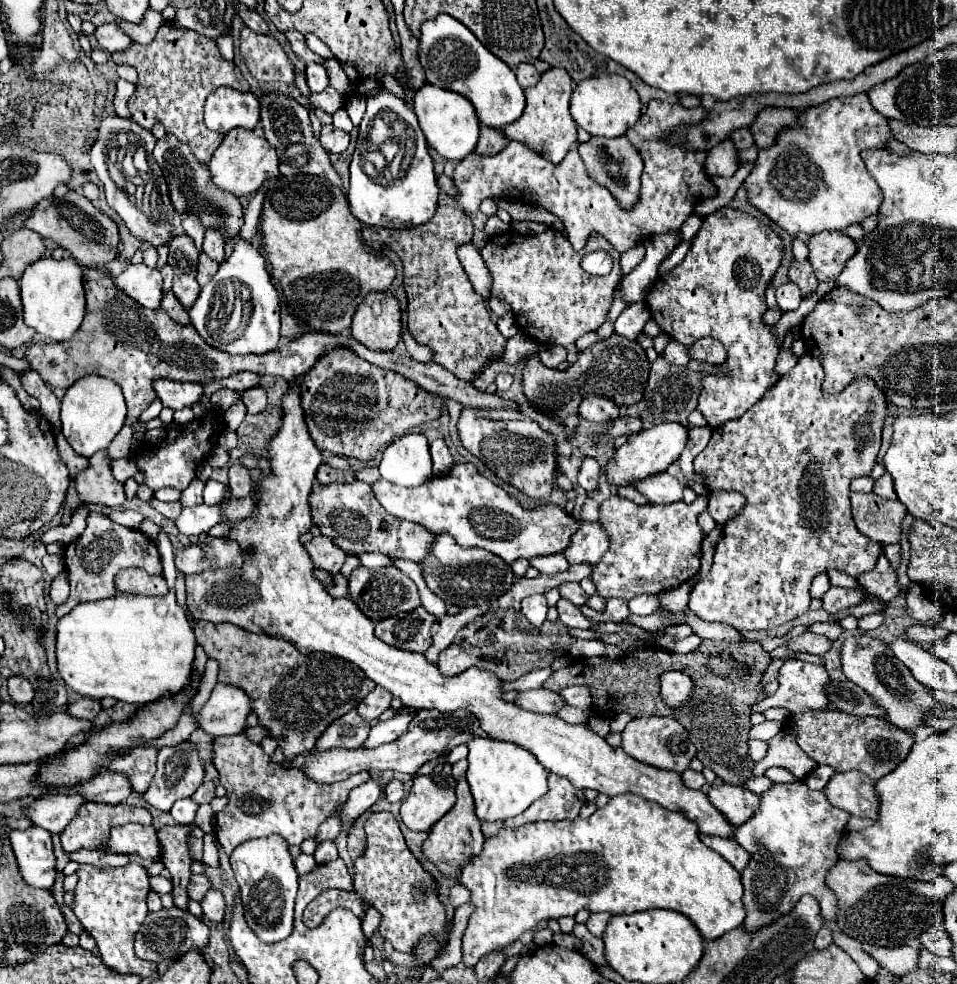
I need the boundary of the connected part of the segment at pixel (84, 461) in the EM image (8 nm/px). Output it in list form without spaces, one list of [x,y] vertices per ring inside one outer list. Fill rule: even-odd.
[[[62,434],[56,436],[56,444],[58,444],[58,450],[60,450],[62,460],[66,462],[69,472],[69,486],[72,486],[74,484],[74,476],[76,476],[78,472],[85,470],[86,466],[88,466],[88,458],[76,454],[76,452],[70,448],[70,444],[64,440]]]

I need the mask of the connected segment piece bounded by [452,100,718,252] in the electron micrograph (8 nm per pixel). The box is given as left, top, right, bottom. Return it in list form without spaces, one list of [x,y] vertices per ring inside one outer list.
[[[650,100],[646,112],[626,132],[626,138],[638,148],[644,160],[642,172],[642,188],[636,206],[624,210],[612,192],[600,184],[596,184],[586,172],[582,172],[582,160],[572,148],[560,164],[546,162],[542,154],[536,150],[528,150],[522,142],[510,142],[502,152],[494,156],[470,154],[454,168],[454,188],[456,188],[456,204],[468,214],[476,214],[478,206],[484,198],[514,198],[524,200],[528,204],[542,206],[556,214],[564,226],[568,240],[574,250],[584,246],[584,240],[592,232],[600,232],[618,252],[626,252],[636,244],[642,244],[644,238],[652,234],[668,234],[668,230],[678,230],[684,218],[690,216],[694,204],[704,198],[718,196],[718,188],[714,184],[714,176],[704,170],[706,150],[684,150],[682,146],[674,146],[670,136],[680,126],[692,126],[706,118],[708,110],[704,106],[698,108],[682,108],[680,104],[668,104],[660,100]]]

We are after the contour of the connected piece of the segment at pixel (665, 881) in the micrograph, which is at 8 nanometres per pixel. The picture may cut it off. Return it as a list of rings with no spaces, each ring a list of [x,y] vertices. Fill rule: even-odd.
[[[638,794],[614,796],[604,808],[598,808],[588,818],[534,822],[516,830],[500,830],[496,838],[488,838],[482,852],[462,868],[460,884],[470,890],[470,904],[474,906],[462,936],[462,962],[466,966],[476,966],[484,954],[516,942],[542,920],[576,916],[582,908],[608,912],[612,916],[644,912],[650,908],[676,910],[688,916],[708,940],[740,926],[746,916],[740,874],[720,854],[702,844],[696,824],[688,822],[684,814],[664,810]]]

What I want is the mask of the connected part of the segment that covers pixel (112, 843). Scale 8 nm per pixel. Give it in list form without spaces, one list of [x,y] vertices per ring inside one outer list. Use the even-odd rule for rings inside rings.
[[[126,824],[114,826],[108,838],[100,844],[98,852],[102,854],[138,854],[142,858],[158,860],[160,848],[156,840],[154,826],[140,826],[140,824]]]

